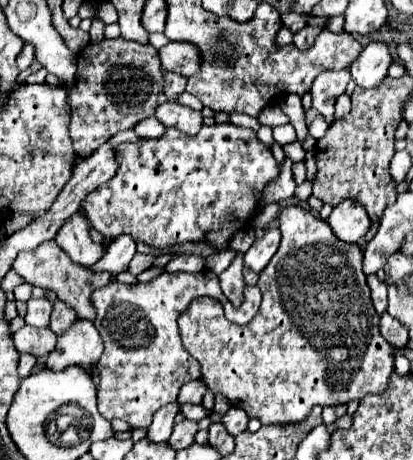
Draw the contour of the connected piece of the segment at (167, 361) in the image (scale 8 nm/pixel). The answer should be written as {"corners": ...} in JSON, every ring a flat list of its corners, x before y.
{"corners":[[165,271,147,283,135,285,111,281,111,285,105,285,91,295,91,303,97,309,97,317,93,323,105,343,105,351,97,367,101,377,97,391,97,409,107,421,123,419,129,423,129,427,147,429,157,409,177,401,183,383,201,377,199,361,195,361,195,357,191,357,181,345,177,317,195,297,203,295,221,301,225,317,236,325,249,323,261,305,259,287,245,287,245,299,241,307,235,309,231,301,223,295,217,275,211,271]]}

